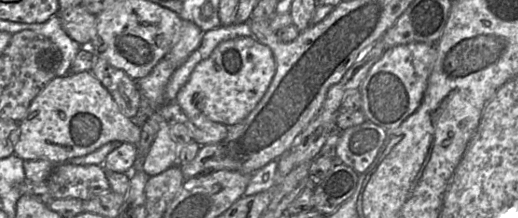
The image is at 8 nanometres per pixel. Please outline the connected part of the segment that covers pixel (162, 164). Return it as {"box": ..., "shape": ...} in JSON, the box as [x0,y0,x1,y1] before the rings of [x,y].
{"box":[140,122,180,177],"shape":[[[161,122],[148,154],[140,158],[140,168],[149,177],[161,174],[178,163],[179,148],[180,146],[170,136],[169,122]]]}

